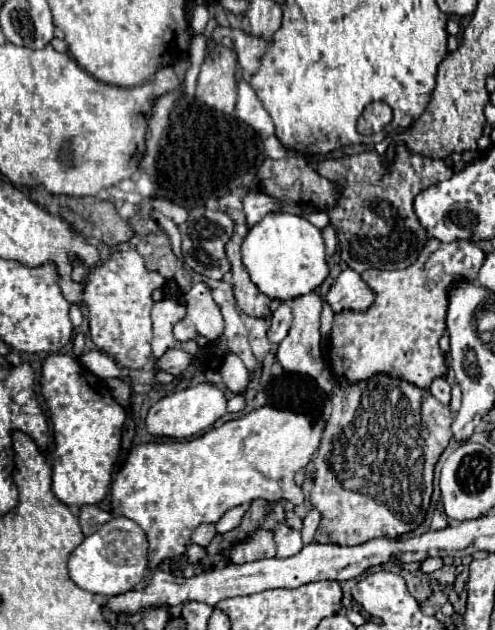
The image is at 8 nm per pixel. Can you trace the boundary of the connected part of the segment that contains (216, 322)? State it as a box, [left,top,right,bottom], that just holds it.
[175,282,223,342]

